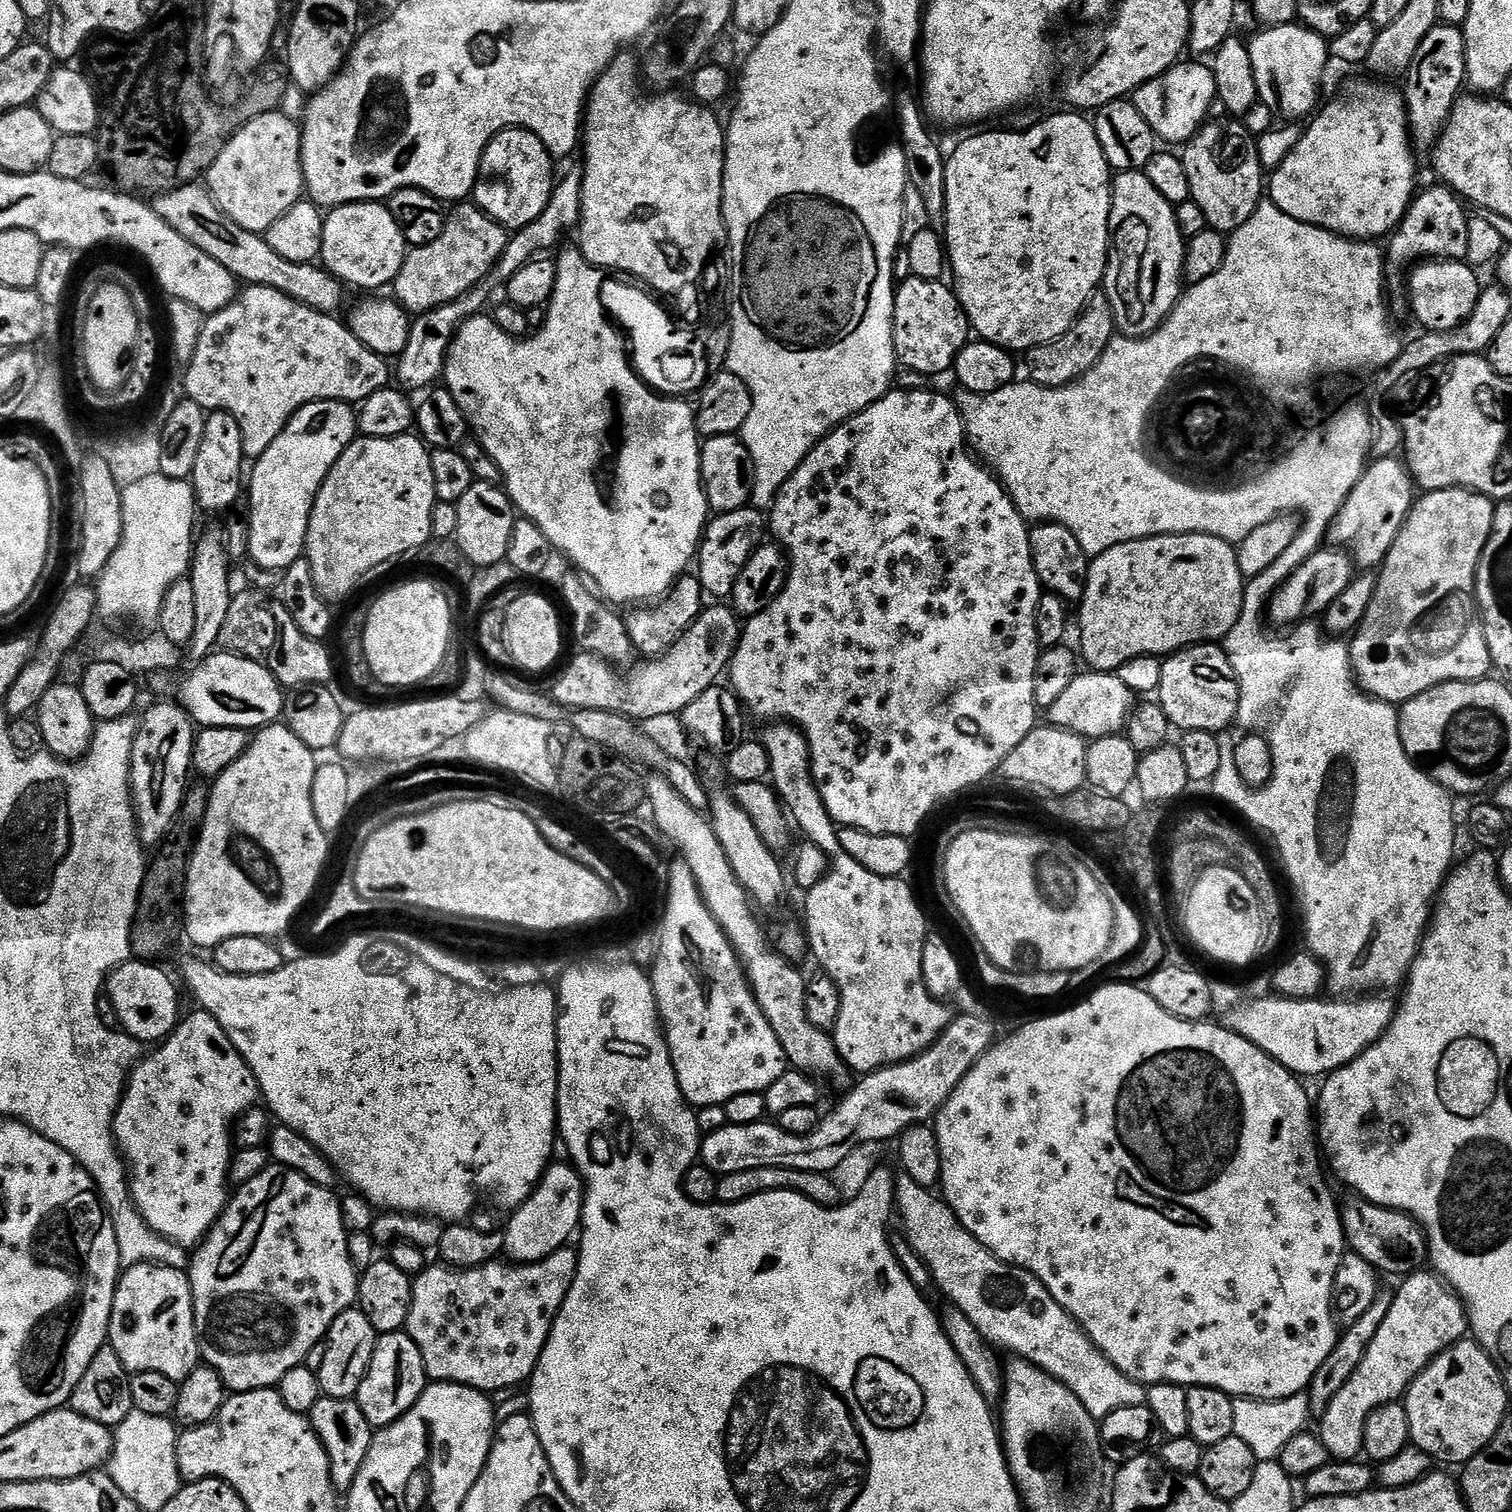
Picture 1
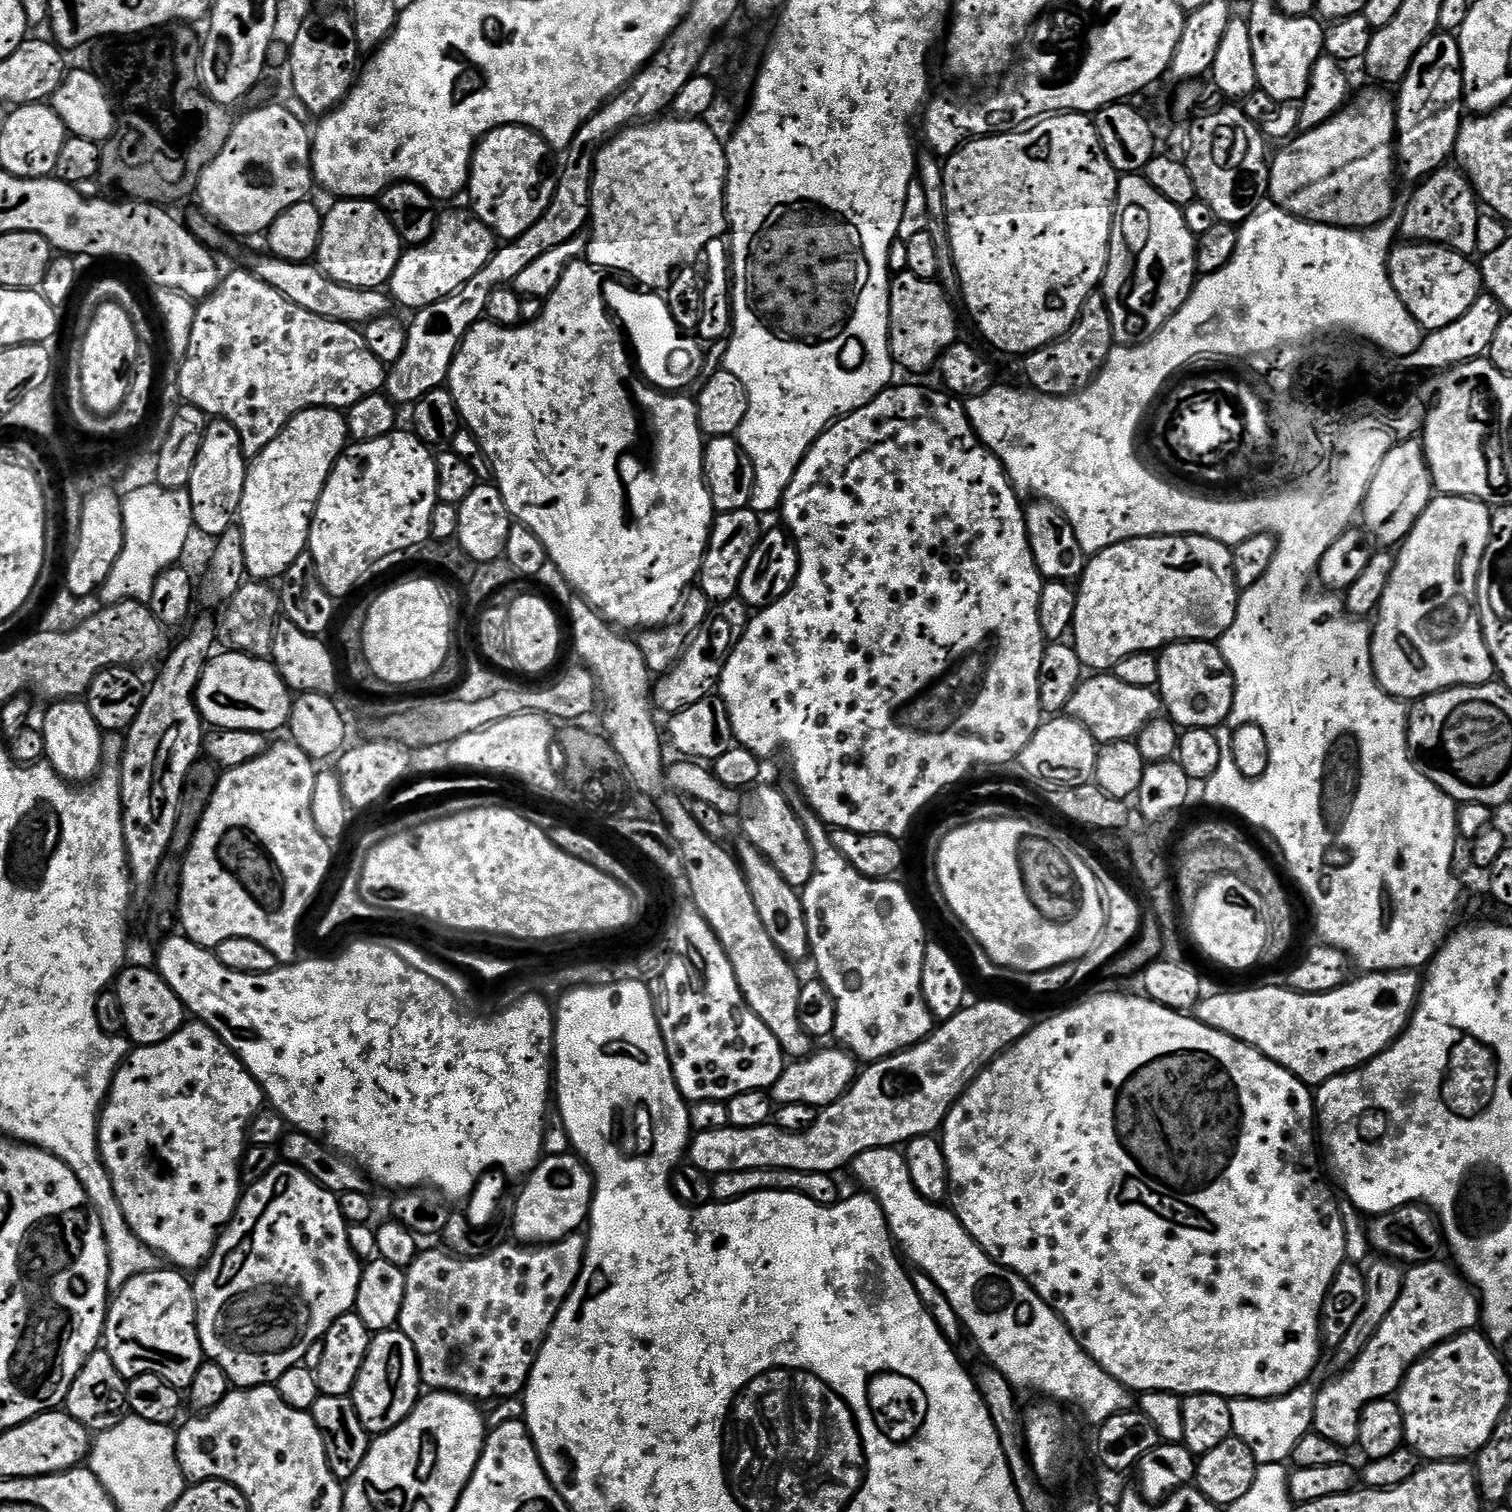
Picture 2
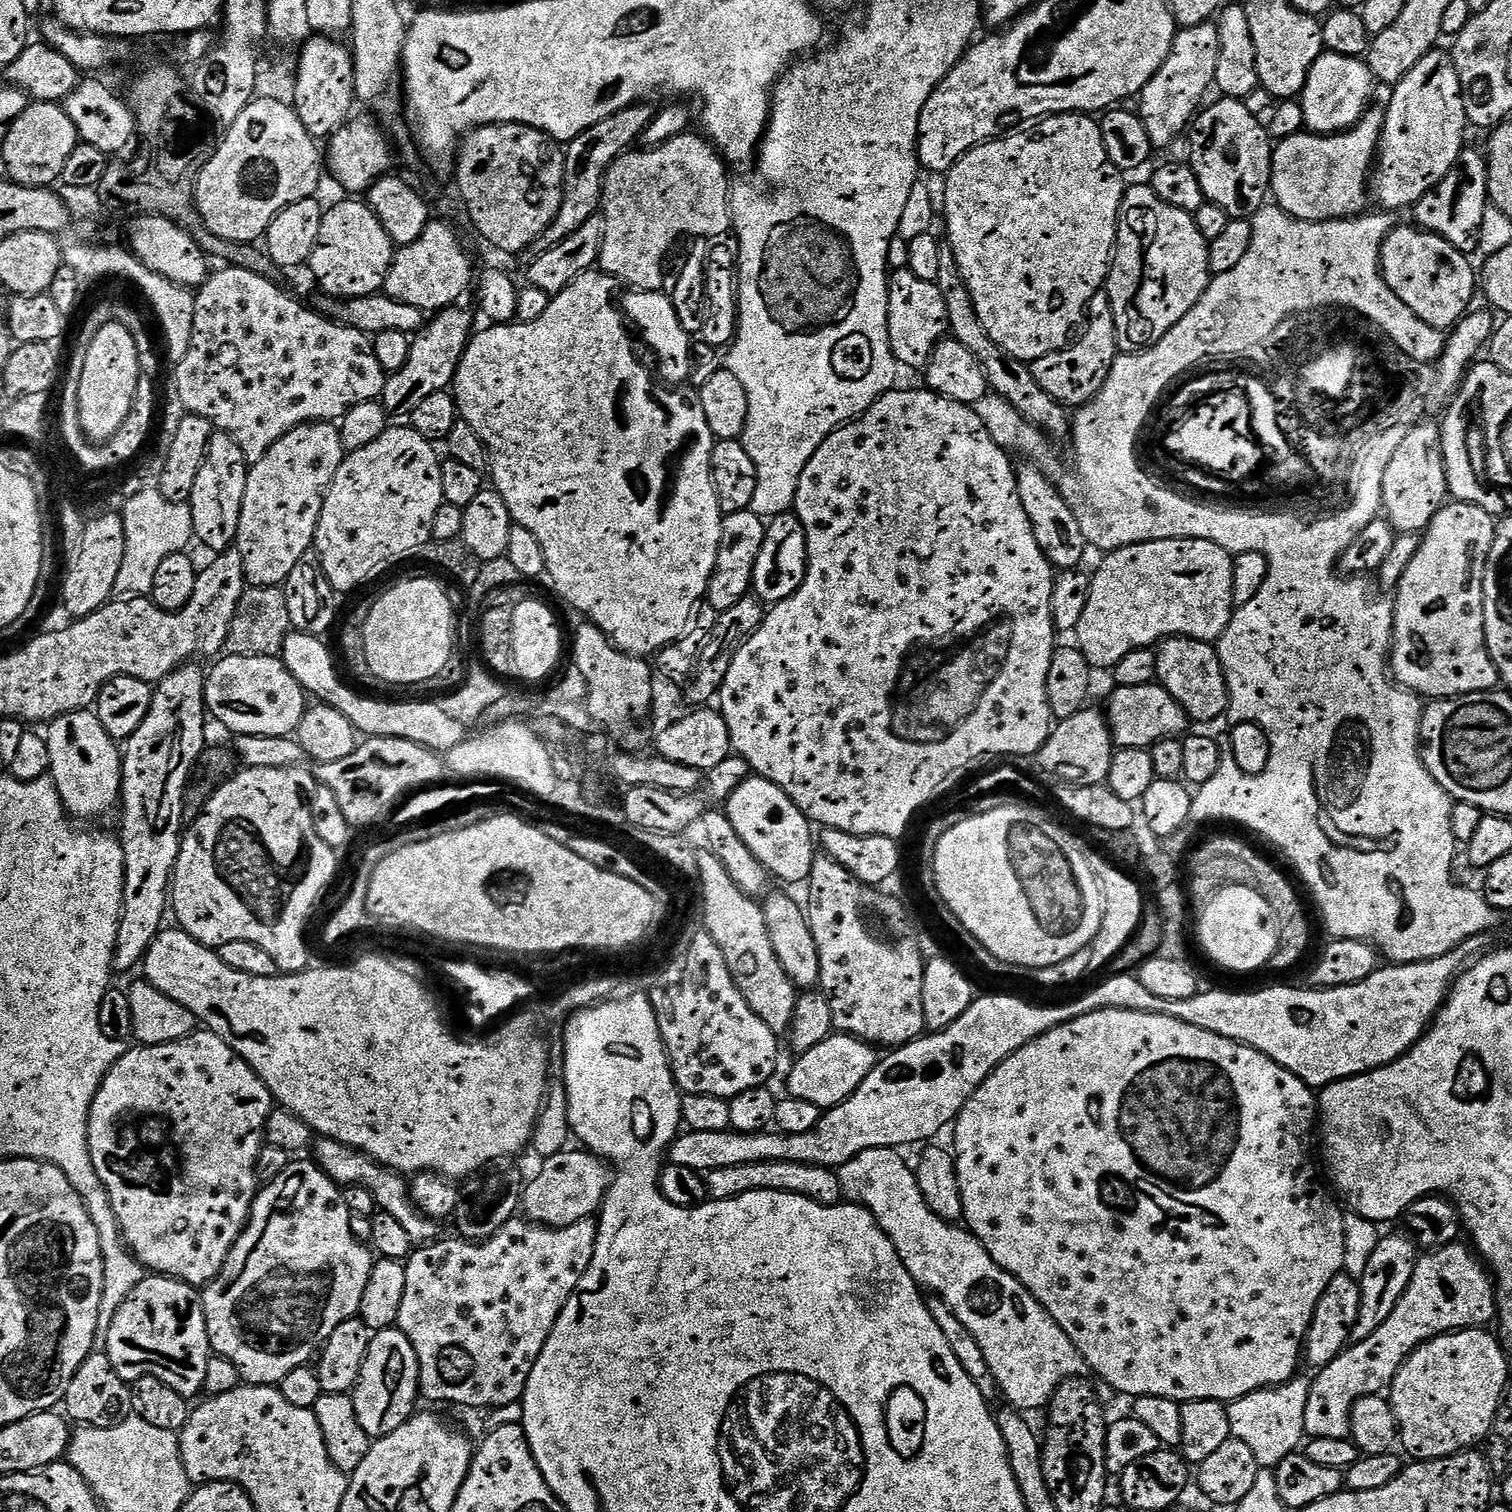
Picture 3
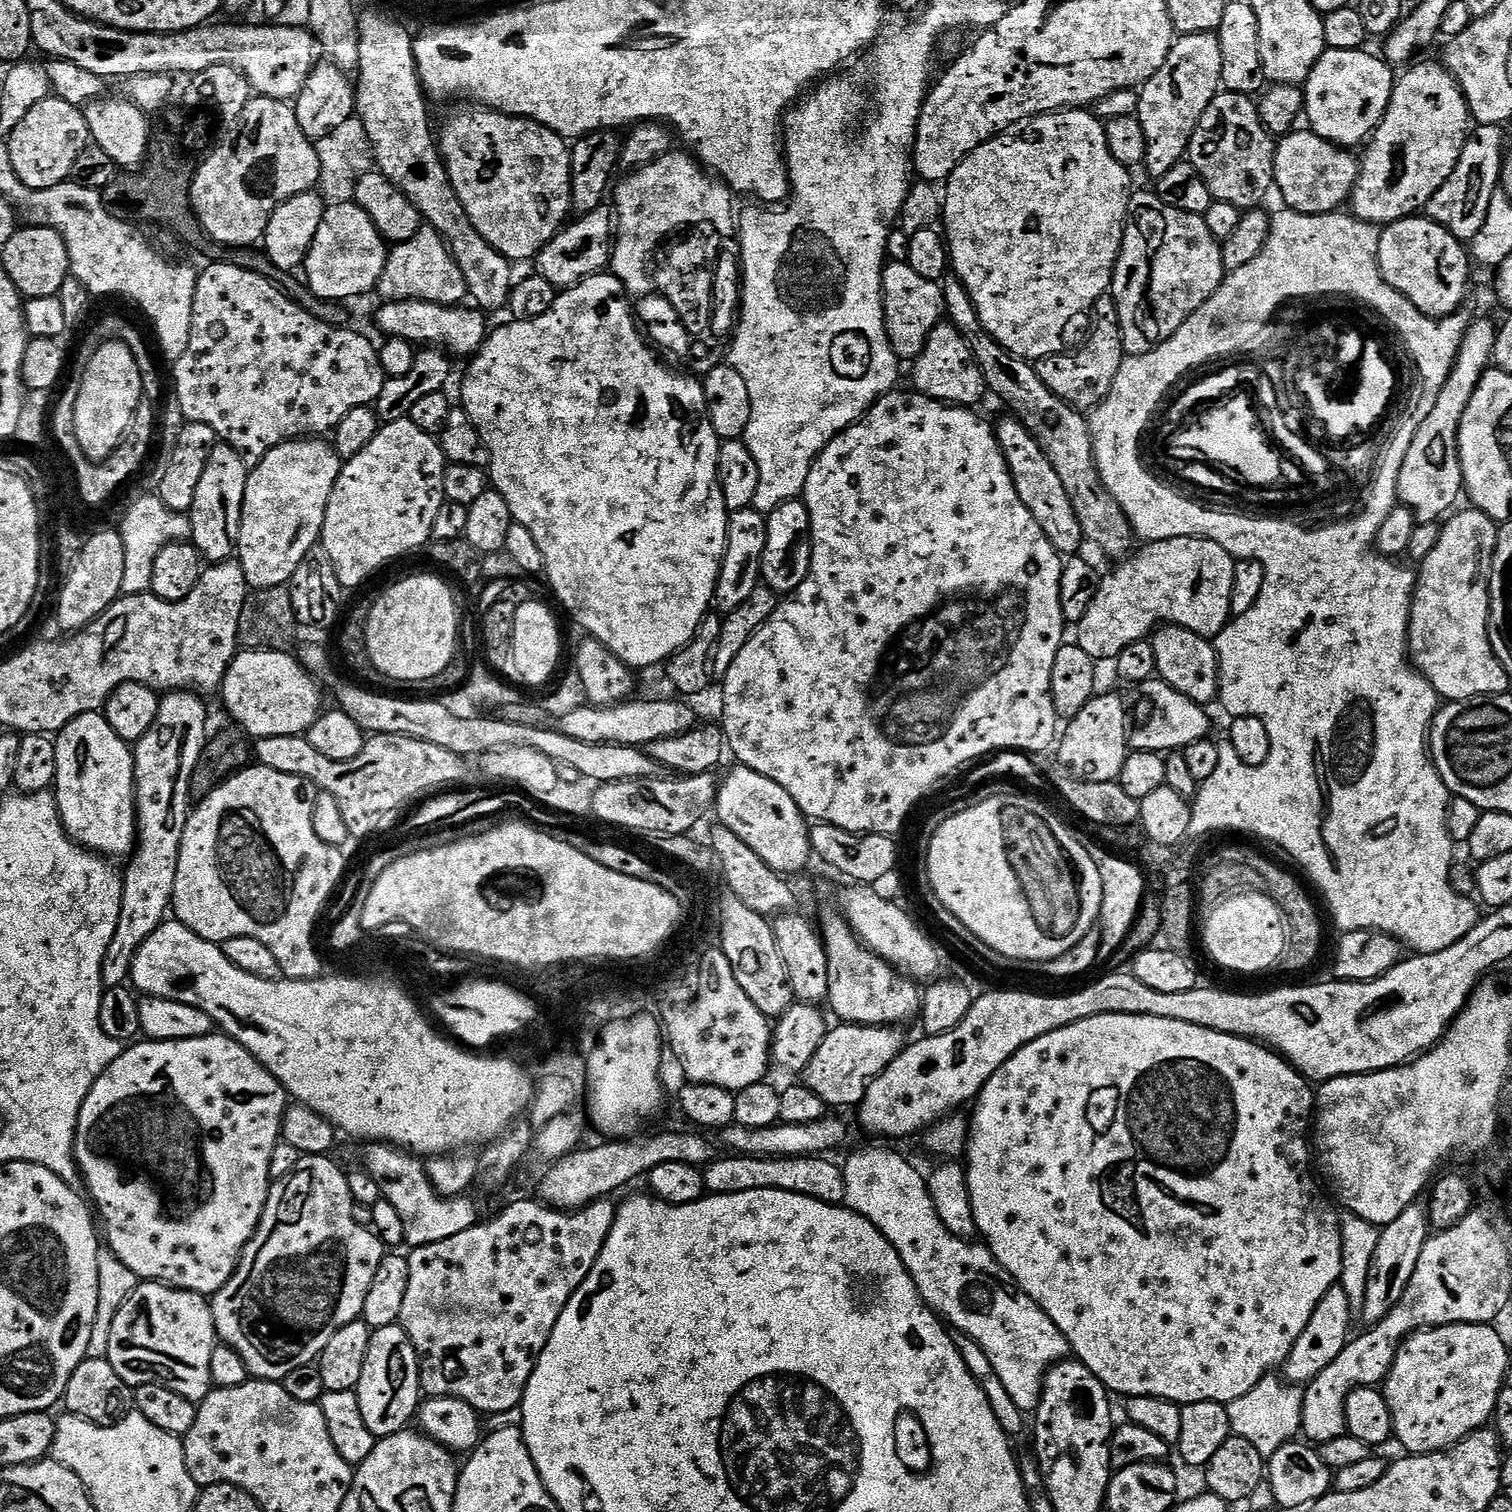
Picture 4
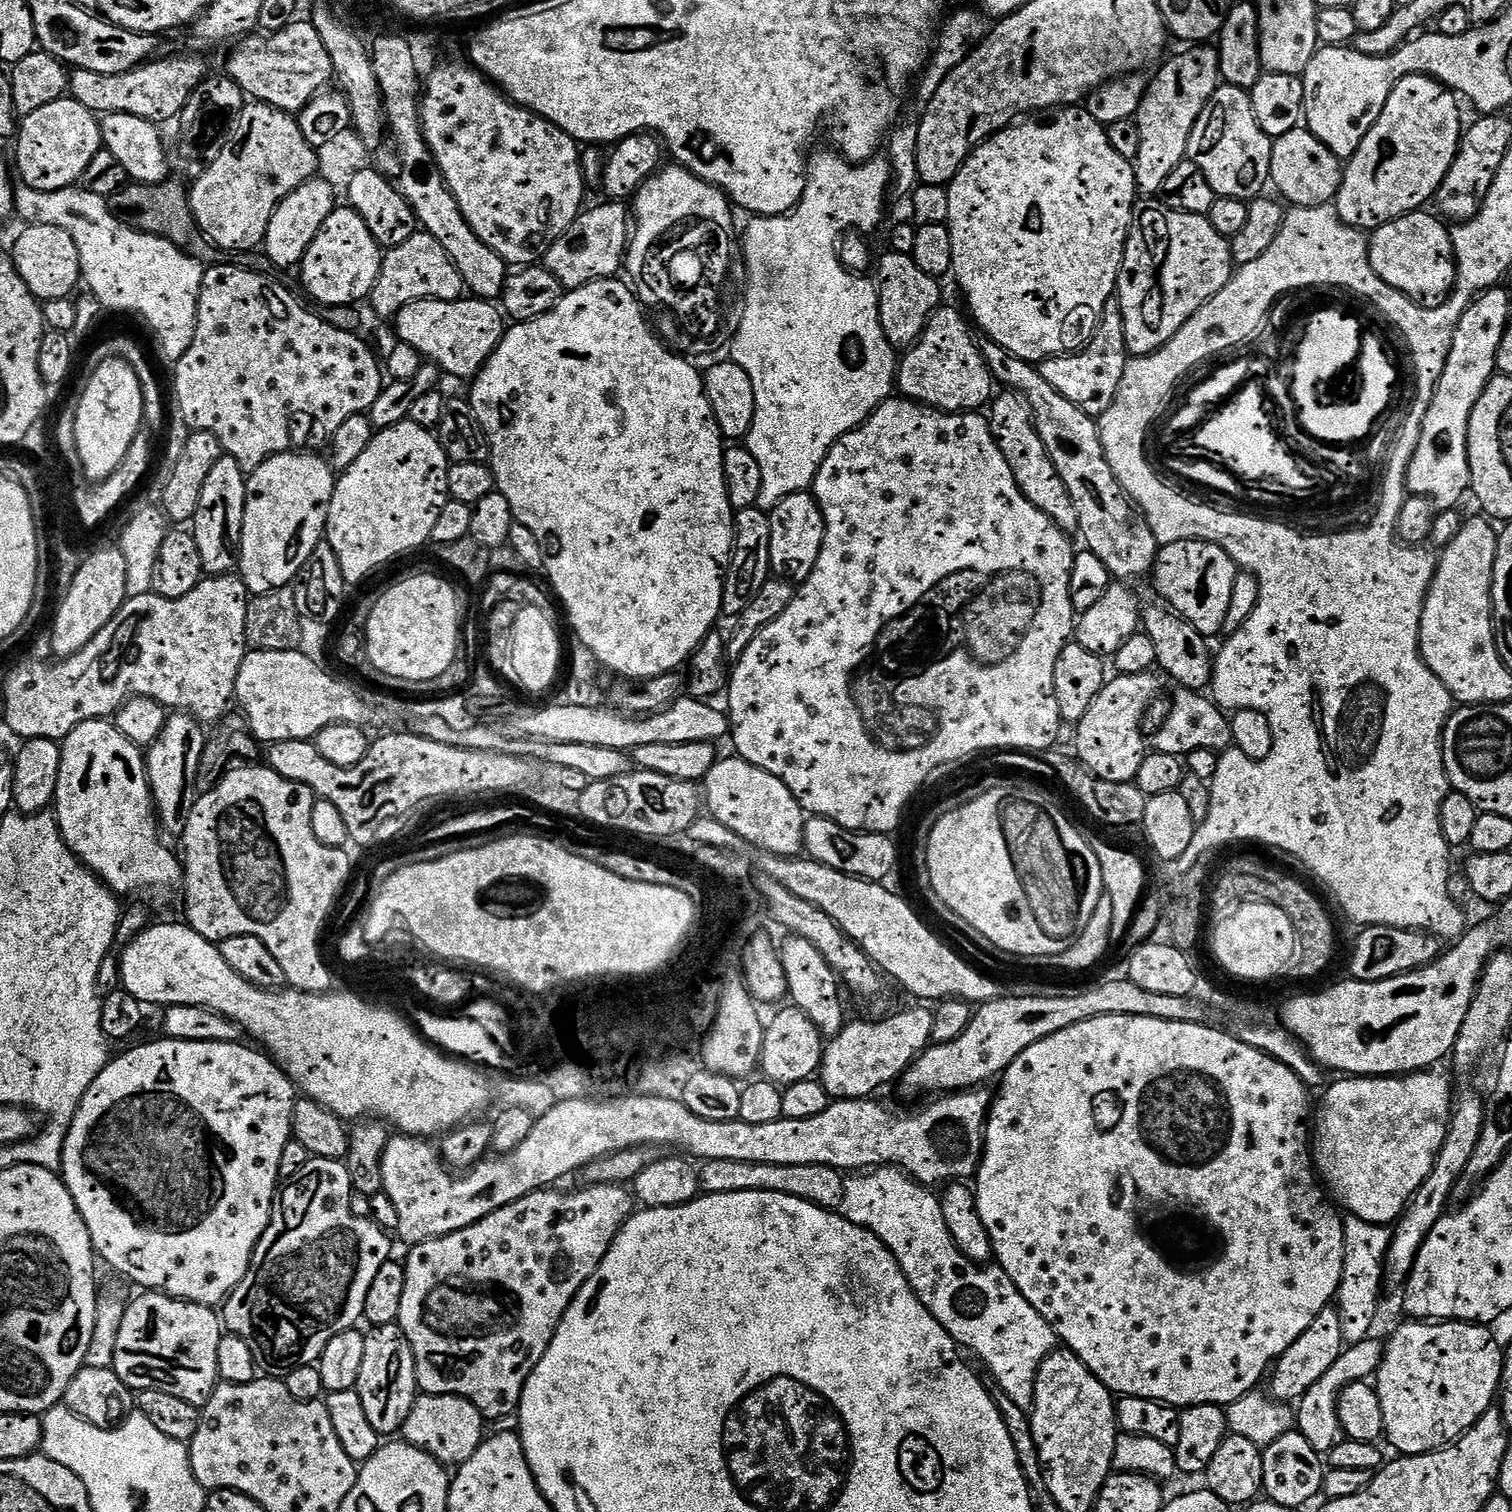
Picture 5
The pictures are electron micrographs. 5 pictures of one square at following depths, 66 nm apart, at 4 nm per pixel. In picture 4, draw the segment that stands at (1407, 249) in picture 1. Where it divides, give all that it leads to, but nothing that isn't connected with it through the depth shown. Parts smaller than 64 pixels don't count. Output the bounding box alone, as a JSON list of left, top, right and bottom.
[1426,124,1504,242]

